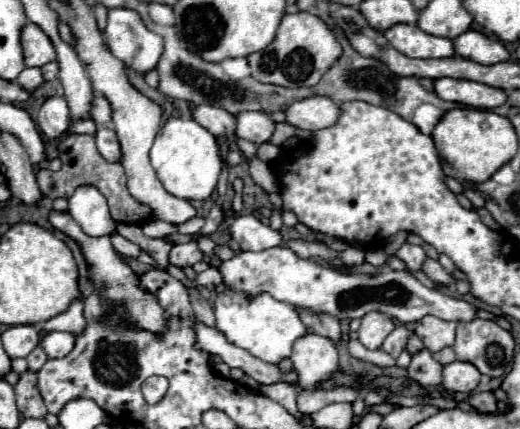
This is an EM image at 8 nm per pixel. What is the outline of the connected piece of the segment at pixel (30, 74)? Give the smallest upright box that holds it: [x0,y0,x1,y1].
[16,68,44,92]

